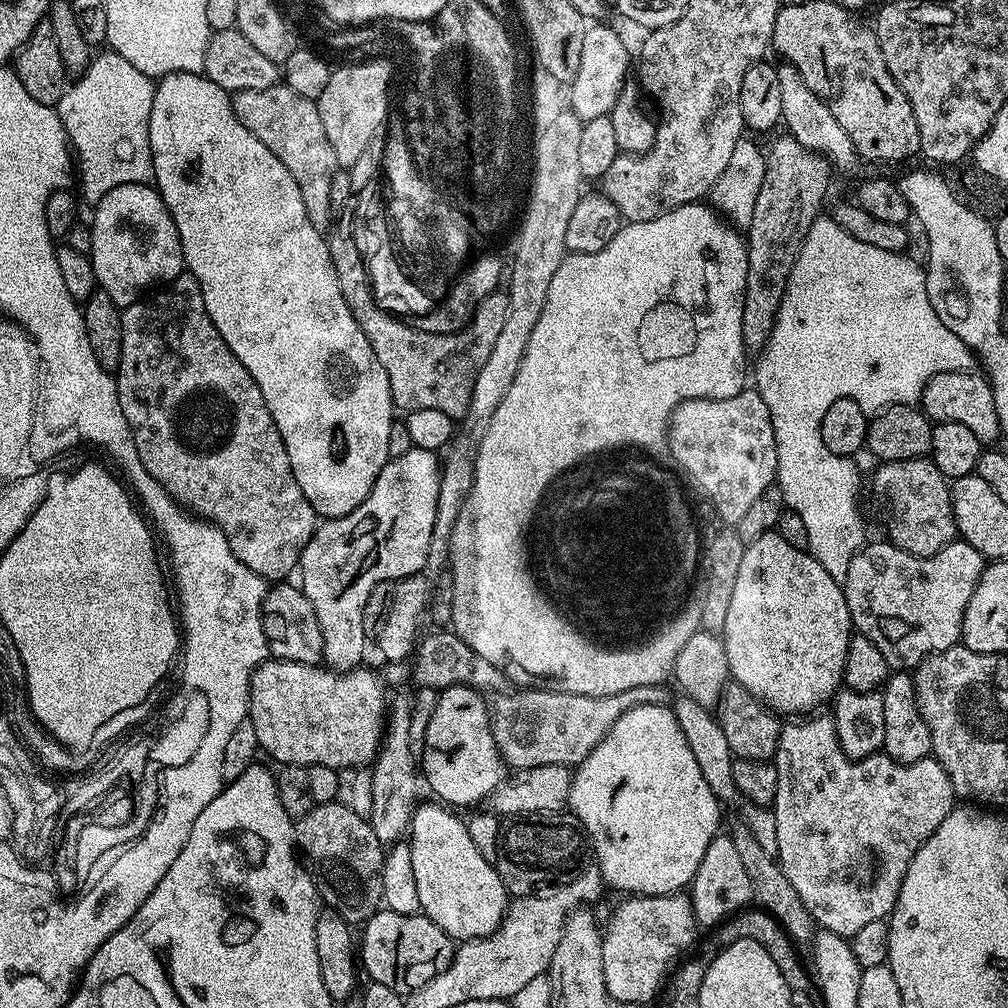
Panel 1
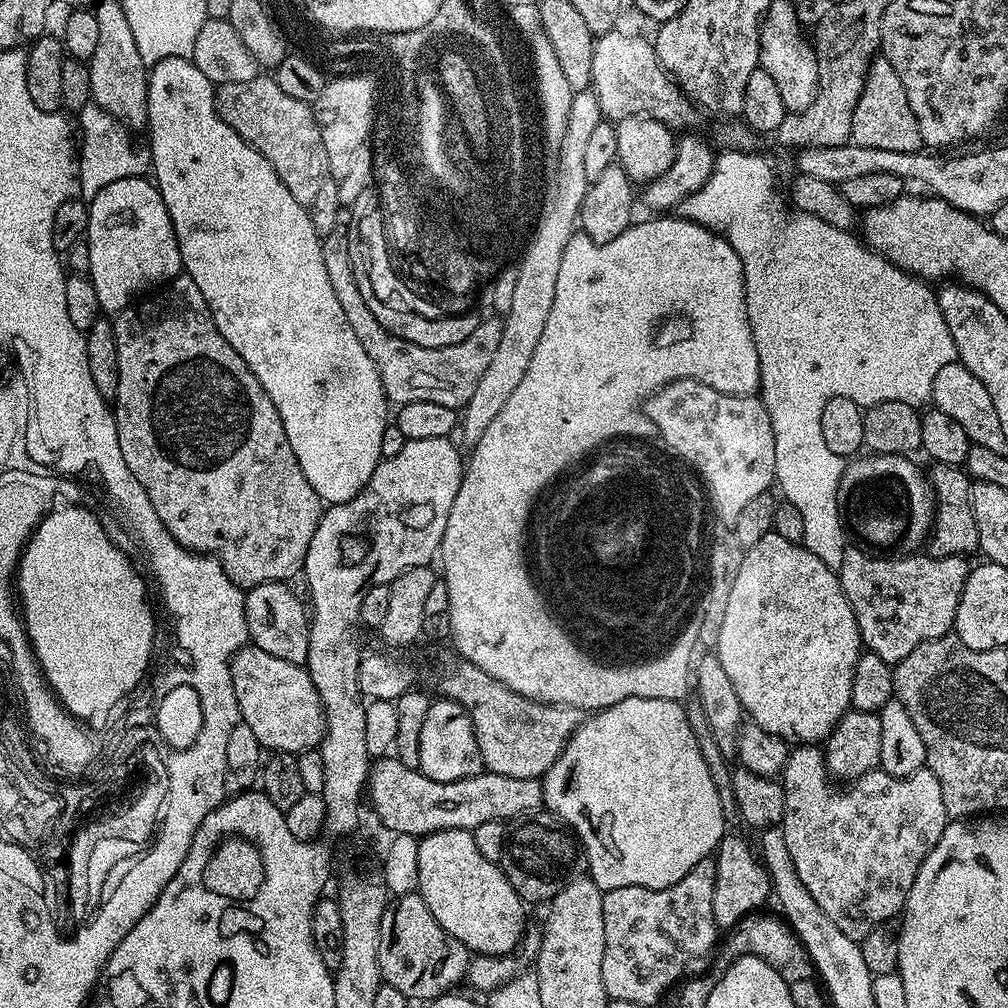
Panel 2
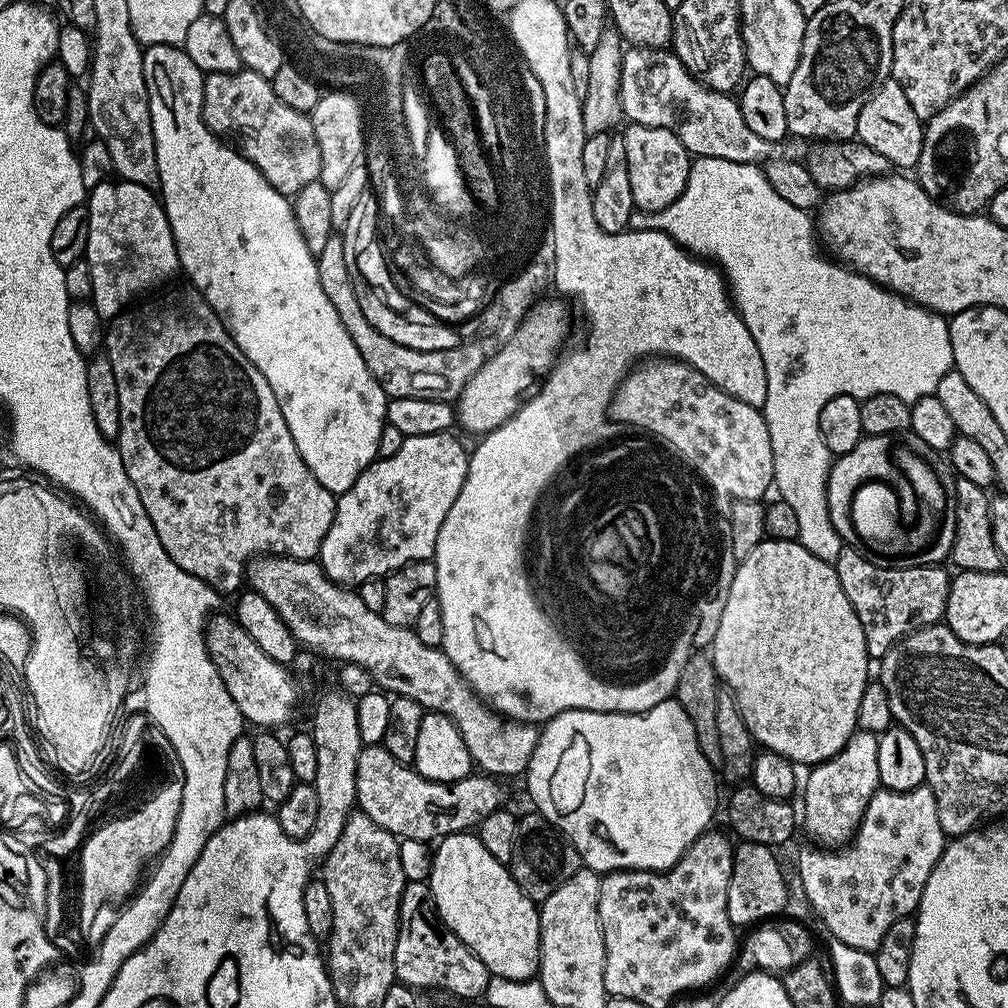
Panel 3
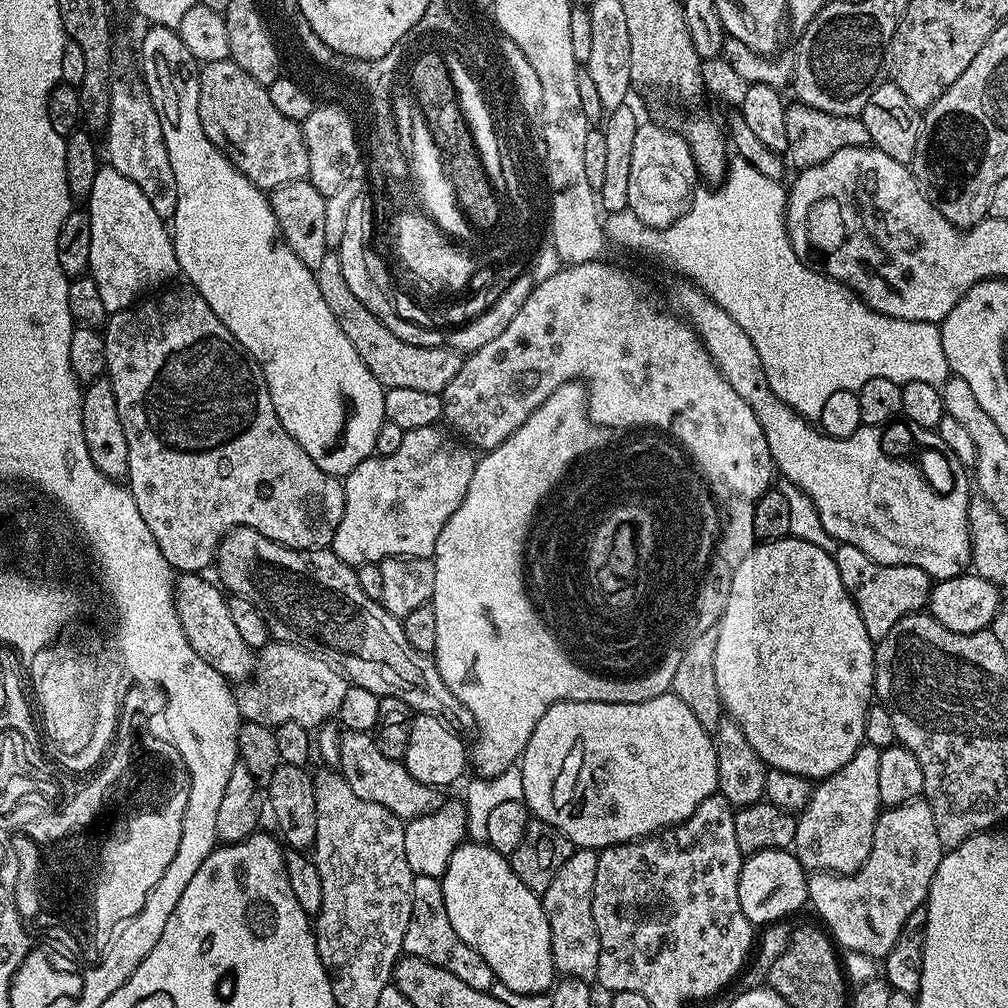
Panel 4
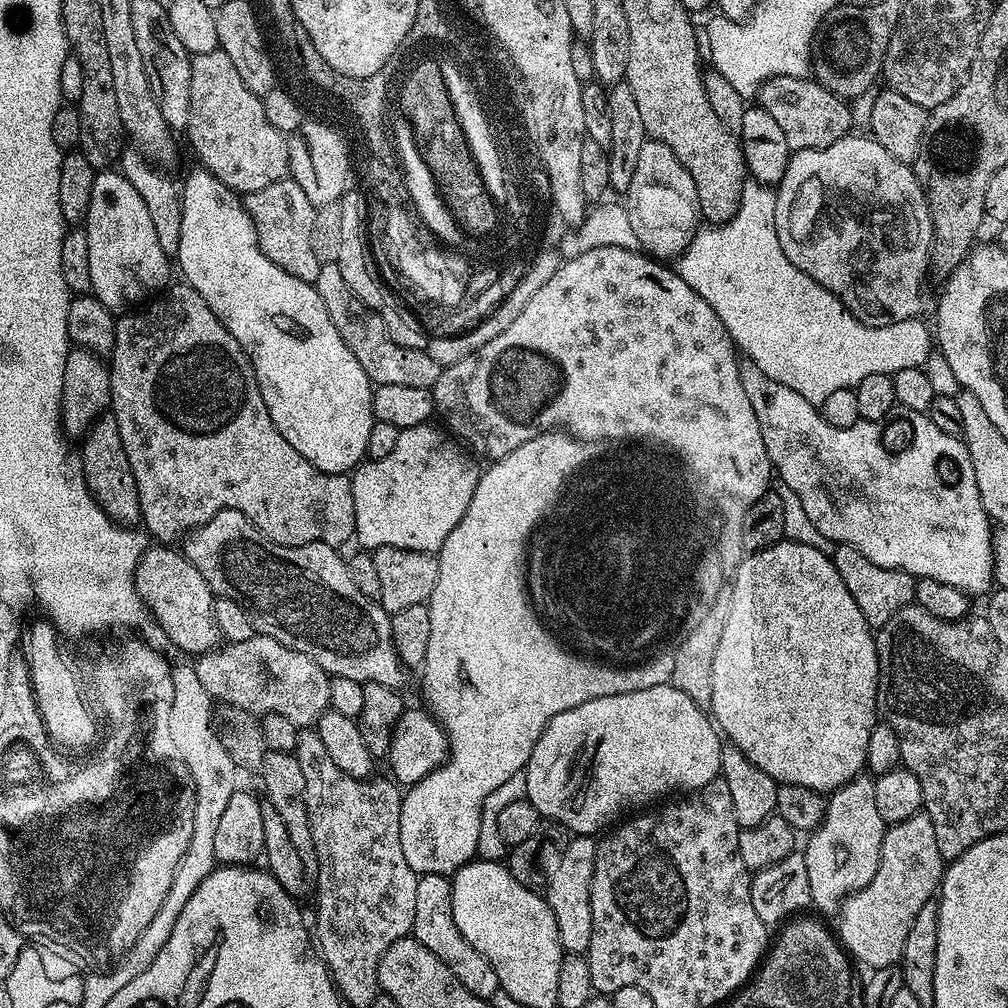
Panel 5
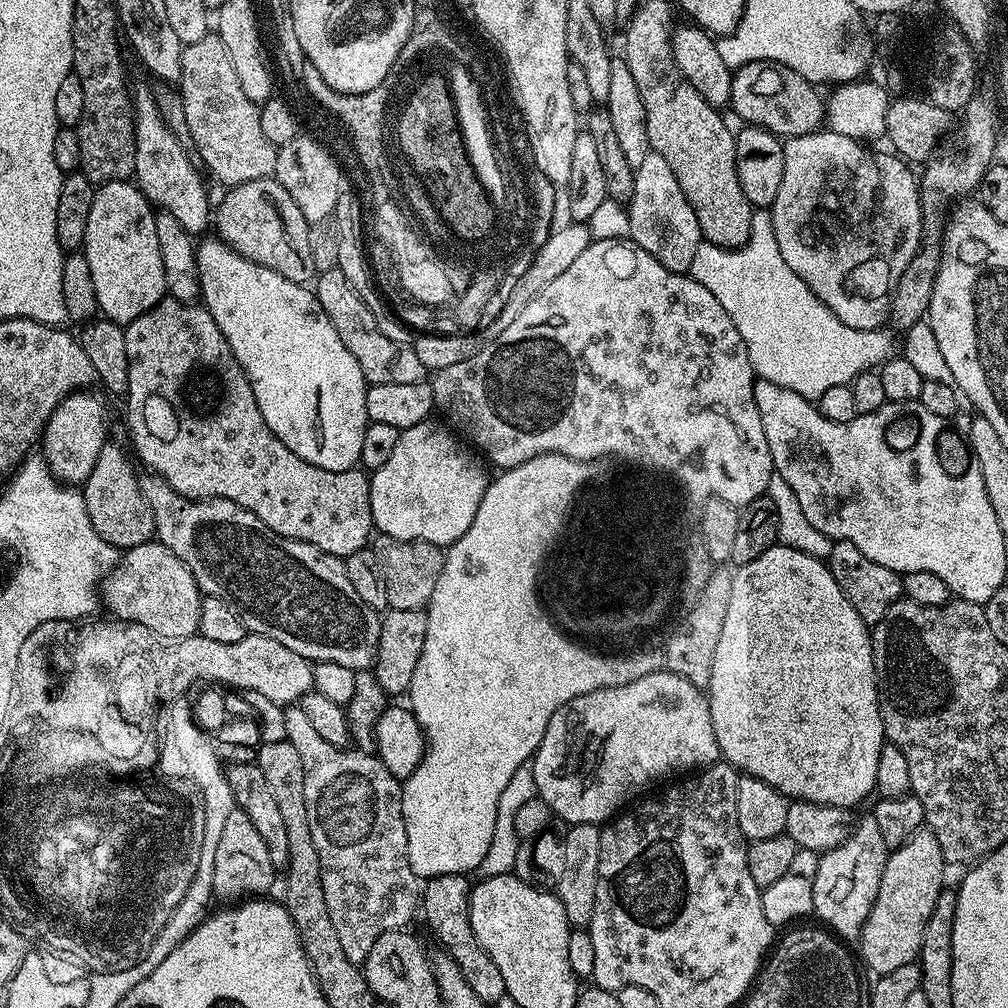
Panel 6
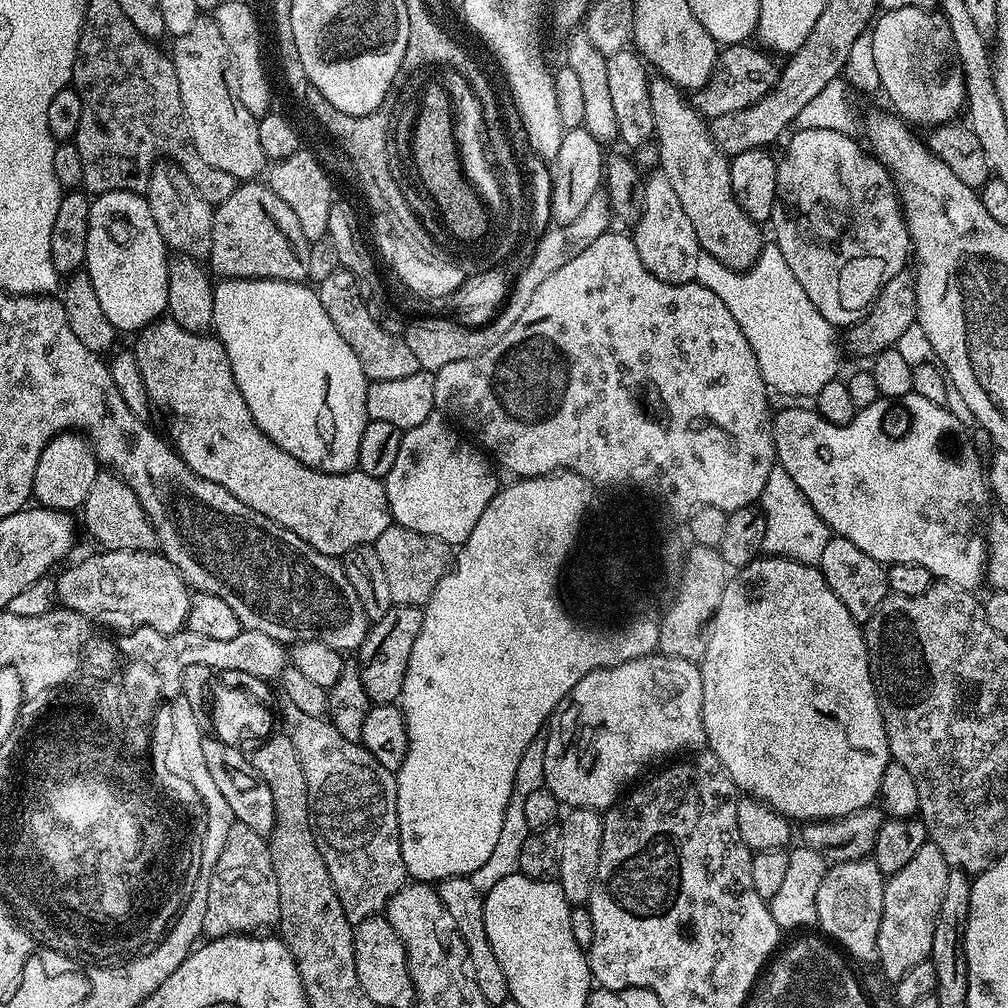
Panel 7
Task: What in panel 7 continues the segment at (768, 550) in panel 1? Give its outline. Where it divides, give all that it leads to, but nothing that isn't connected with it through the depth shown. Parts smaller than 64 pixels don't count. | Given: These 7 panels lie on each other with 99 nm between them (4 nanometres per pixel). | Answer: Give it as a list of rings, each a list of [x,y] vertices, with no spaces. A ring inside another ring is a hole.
[[[764,554],[751,560],[745,568],[739,569],[729,579],[728,585],[724,588],[722,602],[711,618],[710,631],[706,636],[706,650],[698,662],[698,667],[702,674],[702,722],[708,739],[707,751],[714,753],[718,762],[722,762],[726,774],[730,774],[730,778],[743,795],[766,802],[793,822],[833,820],[877,803],[882,786],[882,774],[886,774],[890,753],[882,710],[870,674],[864,630],[852,617],[850,610],[842,606],[838,594],[834,594],[834,590],[826,586],[826,578],[817,565],[787,560],[784,556]]]

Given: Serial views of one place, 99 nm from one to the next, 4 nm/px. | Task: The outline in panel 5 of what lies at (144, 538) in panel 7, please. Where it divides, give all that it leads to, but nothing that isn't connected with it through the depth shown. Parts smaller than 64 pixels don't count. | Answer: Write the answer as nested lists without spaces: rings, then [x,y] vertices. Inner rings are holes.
[[[111,415],[101,416],[87,433],[84,442],[84,449],[79,449],[78,455],[80,464],[84,468],[88,489],[96,499],[96,504],[118,524],[139,525],[141,518],[138,482],[134,482],[134,470],[130,470],[130,458],[126,458],[126,446],[122,446],[122,434],[118,434],[118,426]]]

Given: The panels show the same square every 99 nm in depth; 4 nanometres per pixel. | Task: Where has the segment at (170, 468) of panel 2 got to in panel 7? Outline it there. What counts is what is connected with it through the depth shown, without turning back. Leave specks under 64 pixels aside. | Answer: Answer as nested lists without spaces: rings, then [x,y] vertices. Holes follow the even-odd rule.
[[[161,318],[155,320],[152,324],[148,324],[145,328],[141,328],[135,340],[134,351],[138,358],[138,370],[142,374],[142,382],[148,391],[148,399],[155,407],[157,404],[168,415],[169,433],[167,432],[167,435],[170,437],[170,443],[177,455],[184,460],[186,466],[190,470],[194,470],[194,474],[198,474],[202,478],[206,478],[210,482],[230,490],[230,494],[234,494],[234,498],[238,498],[238,502],[250,506],[250,510],[258,510],[258,514],[270,518],[270,522],[278,522],[278,526],[298,534],[298,538],[302,538],[302,542],[314,546],[314,550],[318,550],[327,556],[342,558],[347,552],[354,550],[360,544],[375,545],[378,534],[382,534],[382,530],[386,530],[394,523],[383,480],[374,478],[370,474],[359,470],[351,472],[319,472],[317,468],[306,466],[301,460],[294,458],[294,454],[286,454],[286,450],[282,450],[282,446],[278,446],[257,426],[250,414],[250,406],[246,406],[246,398],[242,398],[242,390],[238,390],[238,382],[234,382],[234,370],[230,366],[230,358],[222,346],[222,342],[217,340],[215,335],[191,332],[182,326],[178,326],[178,322],[174,322],[170,318]]]

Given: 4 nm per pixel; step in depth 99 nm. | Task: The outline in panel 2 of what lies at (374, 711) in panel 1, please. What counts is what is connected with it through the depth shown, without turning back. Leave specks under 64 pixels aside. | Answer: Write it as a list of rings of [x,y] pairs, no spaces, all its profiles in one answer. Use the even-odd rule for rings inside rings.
[[[245,646],[232,656],[230,674],[234,698],[238,698],[240,719],[250,726],[261,749],[272,754],[299,754],[321,747],[326,731],[326,704],[317,681],[307,667],[294,662],[282,662],[282,658],[266,654],[266,650]]]

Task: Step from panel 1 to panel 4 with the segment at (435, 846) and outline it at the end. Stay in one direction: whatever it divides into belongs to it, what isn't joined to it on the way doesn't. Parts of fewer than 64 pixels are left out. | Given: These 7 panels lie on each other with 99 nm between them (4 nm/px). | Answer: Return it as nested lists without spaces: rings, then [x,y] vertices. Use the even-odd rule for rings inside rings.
[[[465,842],[457,846],[454,854],[450,854],[450,862],[446,866],[440,880],[442,894],[446,902],[446,914],[450,914],[450,926],[486,962],[490,965],[493,977],[514,994],[534,994],[543,996],[553,987],[558,973],[554,966],[552,947],[550,946],[550,922],[544,913],[544,905],[537,893],[531,892],[514,874],[509,857],[498,854],[488,843],[475,844]]]

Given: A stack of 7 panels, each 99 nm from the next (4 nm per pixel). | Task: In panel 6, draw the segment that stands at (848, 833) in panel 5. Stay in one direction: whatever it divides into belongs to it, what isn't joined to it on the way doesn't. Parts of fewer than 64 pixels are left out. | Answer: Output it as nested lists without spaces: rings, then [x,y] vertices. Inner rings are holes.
[[[868,814],[855,821],[852,833],[846,842],[842,842],[842,846],[819,857],[814,877],[812,911],[825,920],[823,923],[837,937],[845,941],[855,941],[859,937],[874,906],[874,898],[878,898],[878,886],[882,886],[882,870],[886,870],[889,851],[886,838],[882,838],[882,833],[878,831],[875,815]]]

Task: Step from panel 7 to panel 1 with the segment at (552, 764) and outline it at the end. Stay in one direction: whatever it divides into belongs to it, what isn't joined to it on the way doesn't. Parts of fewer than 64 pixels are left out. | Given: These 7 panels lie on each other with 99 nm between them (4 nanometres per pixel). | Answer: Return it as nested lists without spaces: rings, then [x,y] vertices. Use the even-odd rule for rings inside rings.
[[[643,704],[631,708],[614,722],[612,729],[590,750],[590,754],[583,762],[575,765],[572,773],[572,785],[568,795],[568,808],[572,815],[582,822],[585,832],[588,833],[591,851],[596,852],[595,863],[600,870],[600,879],[604,881],[609,889],[617,888],[620,894],[635,894],[637,896],[671,896],[687,889],[692,883],[694,874],[698,870],[698,862],[702,862],[702,854],[706,854],[706,846],[721,831],[720,811],[722,805],[710,790],[706,778],[702,778],[702,770],[698,761],[694,759],[694,753],[690,751],[690,742],[686,742],[686,734],[682,734],[682,726],[678,726],[678,718],[671,707],[662,704]]]

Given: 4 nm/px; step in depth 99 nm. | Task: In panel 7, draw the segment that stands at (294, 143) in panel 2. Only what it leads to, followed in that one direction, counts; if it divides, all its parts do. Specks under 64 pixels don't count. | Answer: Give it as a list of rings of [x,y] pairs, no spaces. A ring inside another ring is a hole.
[[[208,14],[201,15],[186,34],[175,37],[171,41],[170,55],[174,62],[174,74],[178,74],[178,94],[188,129],[192,135],[194,146],[210,166],[218,166],[218,170],[226,170],[226,174],[234,174],[237,182],[252,182],[256,176],[265,171],[266,157],[262,150],[262,142],[258,142],[257,117],[242,106],[230,83],[230,57],[226,38],[222,38],[222,30],[218,30],[218,22]]]

